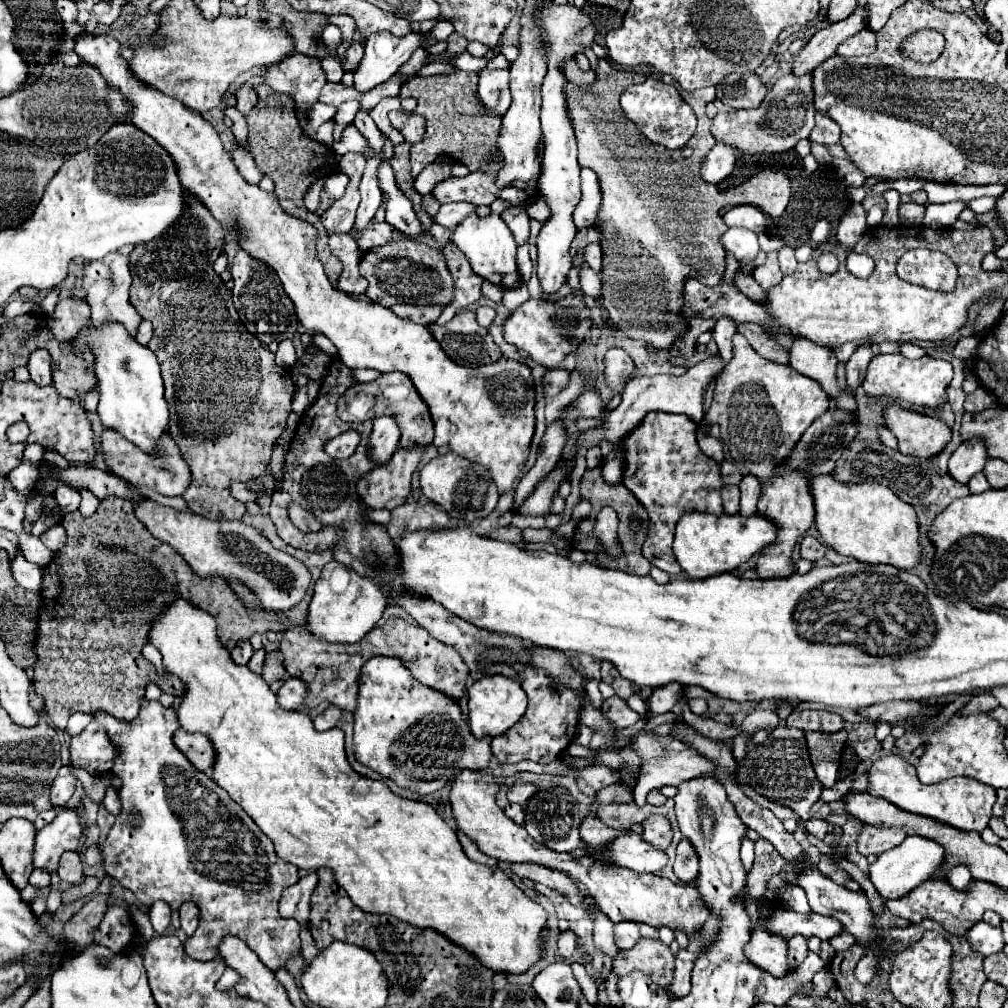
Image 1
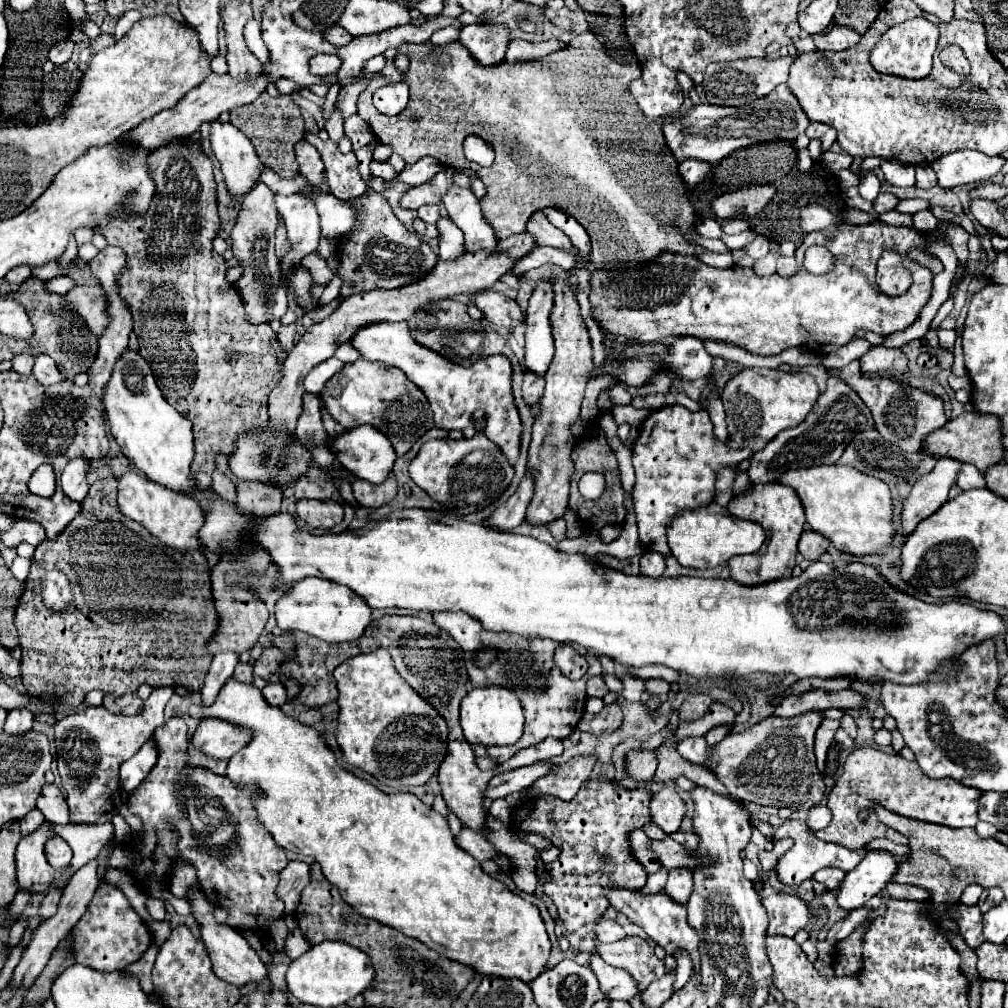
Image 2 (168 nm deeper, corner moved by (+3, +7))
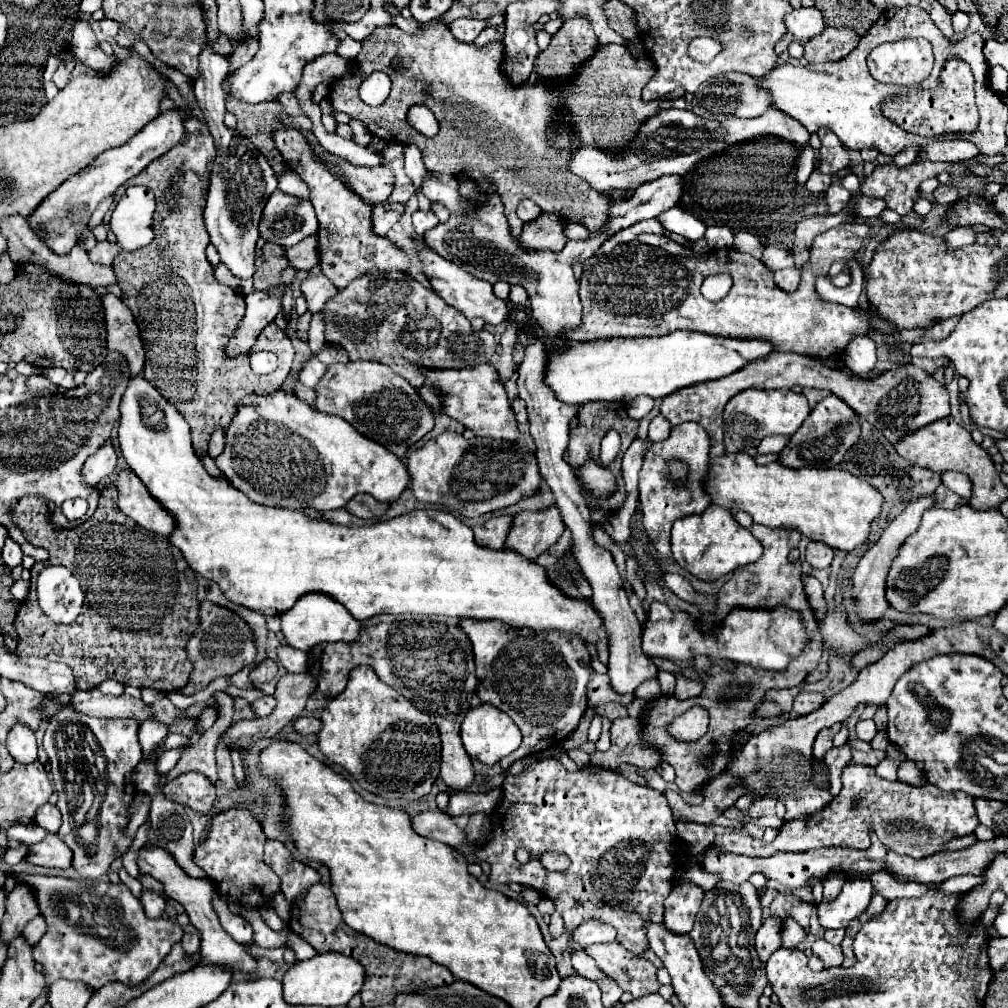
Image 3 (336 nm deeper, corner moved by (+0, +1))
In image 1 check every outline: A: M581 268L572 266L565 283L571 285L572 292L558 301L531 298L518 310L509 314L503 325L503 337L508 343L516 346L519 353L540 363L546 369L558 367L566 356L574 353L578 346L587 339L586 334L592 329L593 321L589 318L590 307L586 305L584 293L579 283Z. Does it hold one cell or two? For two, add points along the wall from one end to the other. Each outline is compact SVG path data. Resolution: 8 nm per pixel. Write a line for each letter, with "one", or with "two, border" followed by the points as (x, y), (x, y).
A: one

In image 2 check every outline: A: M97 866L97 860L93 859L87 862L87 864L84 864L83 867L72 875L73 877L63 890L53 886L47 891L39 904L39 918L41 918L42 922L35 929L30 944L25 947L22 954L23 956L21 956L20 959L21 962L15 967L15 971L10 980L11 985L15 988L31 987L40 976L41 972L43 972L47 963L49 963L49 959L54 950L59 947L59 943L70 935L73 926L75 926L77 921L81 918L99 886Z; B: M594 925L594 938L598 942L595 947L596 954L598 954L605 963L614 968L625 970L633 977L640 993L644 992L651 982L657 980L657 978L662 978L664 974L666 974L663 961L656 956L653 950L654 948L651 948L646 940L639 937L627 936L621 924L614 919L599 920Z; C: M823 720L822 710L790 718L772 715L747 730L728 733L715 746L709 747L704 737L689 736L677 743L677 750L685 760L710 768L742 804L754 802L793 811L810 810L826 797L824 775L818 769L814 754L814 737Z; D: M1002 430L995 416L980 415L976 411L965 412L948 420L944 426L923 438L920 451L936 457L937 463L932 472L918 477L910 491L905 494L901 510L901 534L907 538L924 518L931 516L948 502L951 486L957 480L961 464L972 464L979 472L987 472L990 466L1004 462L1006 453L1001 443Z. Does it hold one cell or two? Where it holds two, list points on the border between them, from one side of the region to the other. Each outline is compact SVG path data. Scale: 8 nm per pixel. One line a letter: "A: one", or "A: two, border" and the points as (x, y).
A: two, border (62, 890), (54, 914), (41, 920)
B: two, border (626, 936), (614, 942), (598, 943)
C: one
D: two, border (937, 459), (939, 457), (951, 457), (964, 462)

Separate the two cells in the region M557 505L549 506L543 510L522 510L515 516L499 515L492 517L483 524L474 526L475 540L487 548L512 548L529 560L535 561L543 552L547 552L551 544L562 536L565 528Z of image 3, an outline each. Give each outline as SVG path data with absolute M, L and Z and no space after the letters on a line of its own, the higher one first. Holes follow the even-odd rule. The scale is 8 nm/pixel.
M557 505L543 510L522 510L516 514L504 543L529 560L535 561L562 536L565 528Z
M499 515L490 518L483 524L472 528L475 540L487 548L503 548L513 521L514 517L511 515Z

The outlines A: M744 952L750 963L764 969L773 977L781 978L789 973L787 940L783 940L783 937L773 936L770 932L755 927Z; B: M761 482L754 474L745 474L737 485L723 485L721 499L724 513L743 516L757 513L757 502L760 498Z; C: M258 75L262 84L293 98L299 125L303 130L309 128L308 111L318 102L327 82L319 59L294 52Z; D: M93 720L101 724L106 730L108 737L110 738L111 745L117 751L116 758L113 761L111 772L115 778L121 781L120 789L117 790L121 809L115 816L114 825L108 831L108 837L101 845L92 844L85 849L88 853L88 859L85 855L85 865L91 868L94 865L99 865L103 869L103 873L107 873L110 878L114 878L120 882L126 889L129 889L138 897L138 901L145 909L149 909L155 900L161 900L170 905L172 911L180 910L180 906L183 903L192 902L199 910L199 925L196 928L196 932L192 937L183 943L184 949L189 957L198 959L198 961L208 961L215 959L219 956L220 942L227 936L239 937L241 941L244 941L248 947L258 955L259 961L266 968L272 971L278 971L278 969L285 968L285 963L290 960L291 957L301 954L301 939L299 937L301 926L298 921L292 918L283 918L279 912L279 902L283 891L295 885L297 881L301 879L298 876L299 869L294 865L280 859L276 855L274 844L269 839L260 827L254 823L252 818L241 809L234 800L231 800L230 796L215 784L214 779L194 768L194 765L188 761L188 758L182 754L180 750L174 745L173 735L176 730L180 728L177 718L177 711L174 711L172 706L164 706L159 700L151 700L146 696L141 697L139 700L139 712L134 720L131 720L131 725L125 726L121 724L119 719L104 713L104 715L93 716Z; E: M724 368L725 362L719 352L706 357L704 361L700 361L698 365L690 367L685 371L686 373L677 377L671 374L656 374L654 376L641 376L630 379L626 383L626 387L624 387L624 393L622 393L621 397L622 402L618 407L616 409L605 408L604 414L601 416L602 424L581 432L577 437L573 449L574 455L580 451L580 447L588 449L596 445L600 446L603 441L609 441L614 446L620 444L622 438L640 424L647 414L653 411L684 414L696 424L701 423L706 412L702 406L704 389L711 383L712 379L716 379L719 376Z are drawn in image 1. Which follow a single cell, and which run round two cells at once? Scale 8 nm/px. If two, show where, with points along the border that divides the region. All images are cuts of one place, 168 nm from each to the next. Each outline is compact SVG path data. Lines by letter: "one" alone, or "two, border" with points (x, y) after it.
A: one
B: two, border (739, 486), (739, 500), (739, 513)
C: one
D: one
E: one

